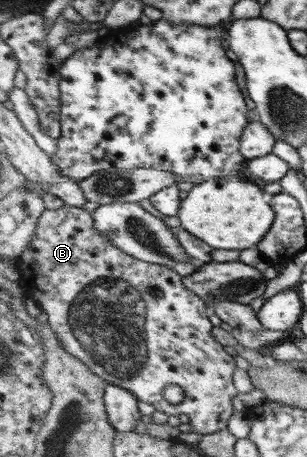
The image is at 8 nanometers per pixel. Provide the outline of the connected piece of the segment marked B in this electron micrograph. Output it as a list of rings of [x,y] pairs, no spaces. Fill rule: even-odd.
[[[65,204],[59,209],[46,209],[45,213],[39,218],[38,228],[35,238],[29,248],[25,250],[19,260],[16,262],[18,268],[21,270],[21,277],[17,281],[18,289],[22,292],[22,297],[29,297],[33,299],[38,307],[46,312],[48,323],[58,334],[58,338],[62,342],[62,346],[75,357],[78,357],[89,369],[99,377],[107,381],[107,385],[122,385],[123,388],[133,392],[139,401],[146,401],[154,405],[157,410],[162,411],[167,416],[169,415],[186,415],[190,418],[190,425],[193,431],[203,435],[209,435],[225,429],[230,424],[231,416],[234,415],[233,399],[237,397],[237,389],[234,383],[234,373],[237,365],[233,356],[229,356],[225,351],[225,346],[221,341],[214,336],[214,326],[209,317],[207,317],[208,304],[204,299],[195,295],[190,289],[186,288],[183,283],[183,276],[177,273],[174,269],[166,265],[159,265],[158,263],[149,263],[148,261],[141,261],[134,256],[131,256],[123,250],[115,247],[111,239],[101,233],[95,227],[94,214],[88,213],[81,207]],[[167,385],[177,385],[183,390],[184,398],[178,403],[169,403],[165,399],[165,389]]]

